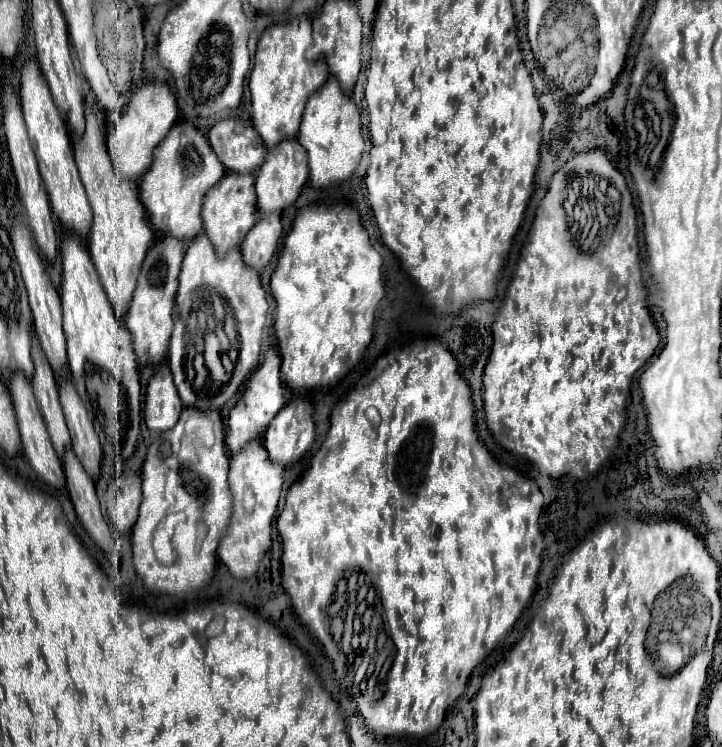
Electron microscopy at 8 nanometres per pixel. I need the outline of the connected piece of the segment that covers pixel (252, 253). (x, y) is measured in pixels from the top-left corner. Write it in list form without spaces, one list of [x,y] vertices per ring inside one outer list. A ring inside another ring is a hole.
[[[277,213],[261,215],[261,219],[255,223],[255,227],[247,233],[245,241],[241,243],[243,261],[251,269],[263,271],[277,253],[281,231],[281,217]]]

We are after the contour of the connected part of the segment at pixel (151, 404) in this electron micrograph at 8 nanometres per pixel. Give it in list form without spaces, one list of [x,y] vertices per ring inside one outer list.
[[[167,363],[155,371],[145,395],[145,423],[153,433],[163,433],[175,427],[181,415],[181,399],[177,395],[173,375]]]

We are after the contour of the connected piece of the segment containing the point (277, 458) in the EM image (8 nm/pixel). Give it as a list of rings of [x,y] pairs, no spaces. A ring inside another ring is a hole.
[[[293,399],[271,421],[265,433],[265,449],[269,459],[277,465],[291,465],[299,461],[315,441],[313,405],[309,399]]]

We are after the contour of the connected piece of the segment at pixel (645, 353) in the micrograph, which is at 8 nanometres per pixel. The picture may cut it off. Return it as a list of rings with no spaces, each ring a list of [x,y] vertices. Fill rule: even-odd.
[[[601,149],[589,151],[589,153],[579,153],[573,159],[569,159],[563,169],[559,169],[553,175],[551,187],[541,201],[537,209],[537,219],[533,221],[533,227],[529,231],[527,243],[521,251],[521,259],[517,263],[515,277],[509,285],[507,297],[503,307],[499,309],[495,323],[493,323],[493,351],[491,359],[485,367],[483,373],[483,405],[485,405],[485,419],[487,427],[493,433],[495,441],[511,451],[513,455],[525,457],[529,463],[537,465],[539,471],[551,479],[559,479],[563,475],[573,475],[577,479],[589,479],[609,457],[609,453],[615,449],[619,431],[625,425],[625,409],[629,391],[631,391],[631,381],[633,375],[651,359],[659,345],[659,331],[657,325],[653,323],[649,309],[647,309],[647,289],[641,281],[641,269],[639,269],[639,245],[637,245],[637,223],[635,223],[635,209],[631,201],[631,193],[627,189],[625,177],[613,167],[613,163],[607,159],[607,153]],[[575,195],[571,205],[579,205],[579,213],[573,211],[567,215],[565,209],[565,199]]]

